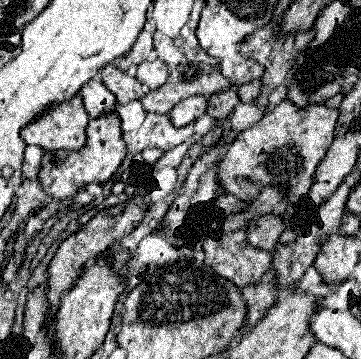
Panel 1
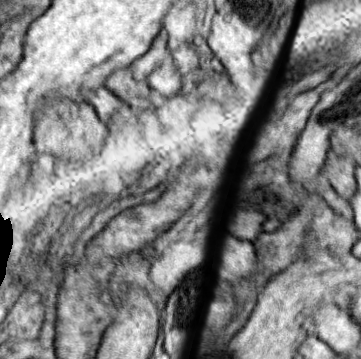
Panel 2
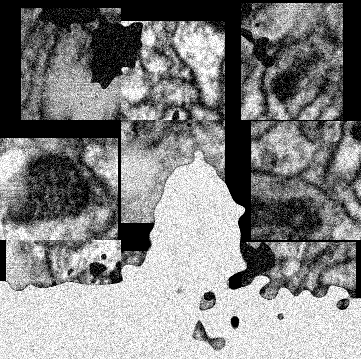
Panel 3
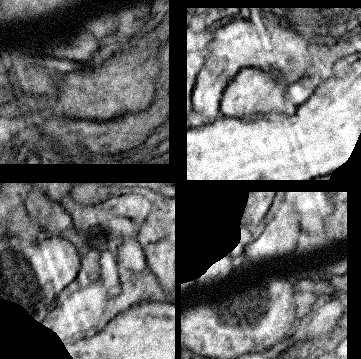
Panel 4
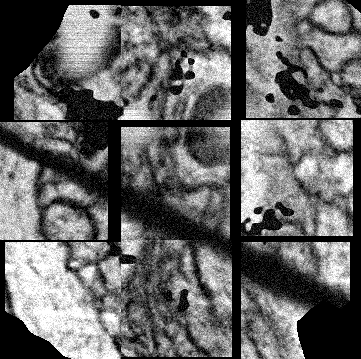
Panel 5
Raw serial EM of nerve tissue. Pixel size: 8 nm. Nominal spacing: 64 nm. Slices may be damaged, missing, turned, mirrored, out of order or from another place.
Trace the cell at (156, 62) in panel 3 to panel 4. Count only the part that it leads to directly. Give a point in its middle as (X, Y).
(108, 268)

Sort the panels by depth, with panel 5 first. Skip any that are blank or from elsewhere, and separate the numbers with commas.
5, 4, 1, 2, 3

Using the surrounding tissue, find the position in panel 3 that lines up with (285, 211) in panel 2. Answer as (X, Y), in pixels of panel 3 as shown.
(310, 222)

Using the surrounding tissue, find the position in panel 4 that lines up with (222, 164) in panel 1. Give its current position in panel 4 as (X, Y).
(292, 333)

